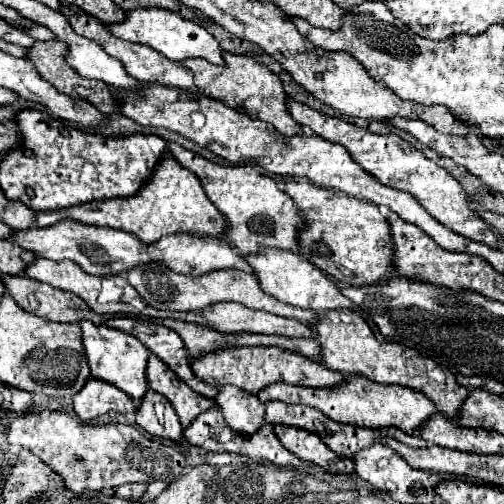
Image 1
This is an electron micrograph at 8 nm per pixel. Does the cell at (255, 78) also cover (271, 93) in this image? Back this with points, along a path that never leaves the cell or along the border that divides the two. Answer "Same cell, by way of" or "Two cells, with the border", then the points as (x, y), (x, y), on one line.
Same cell, by way of (268, 80)

